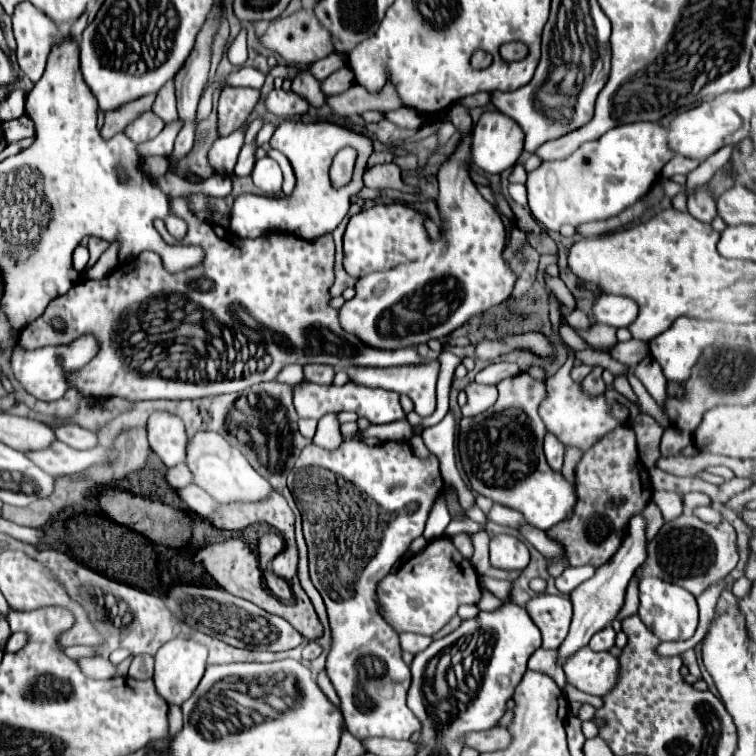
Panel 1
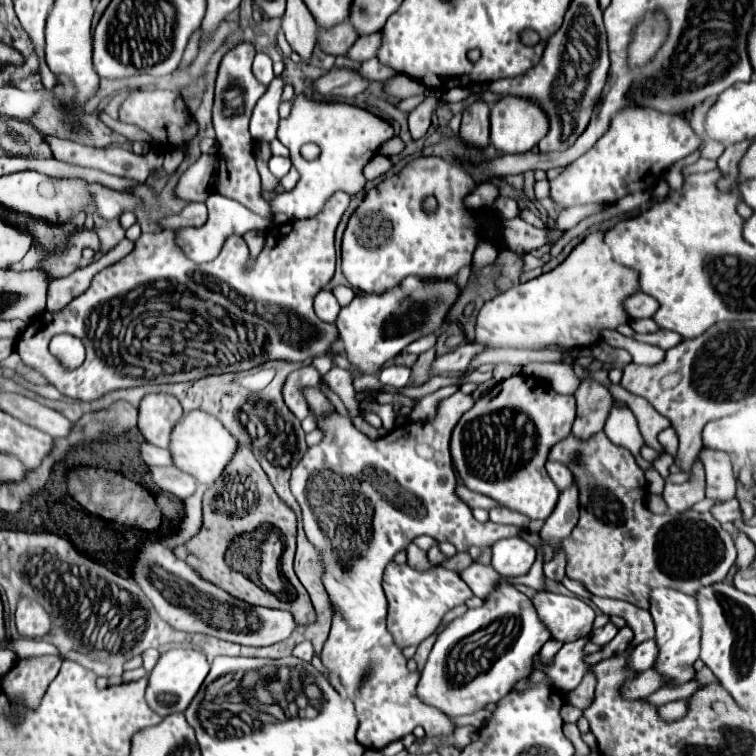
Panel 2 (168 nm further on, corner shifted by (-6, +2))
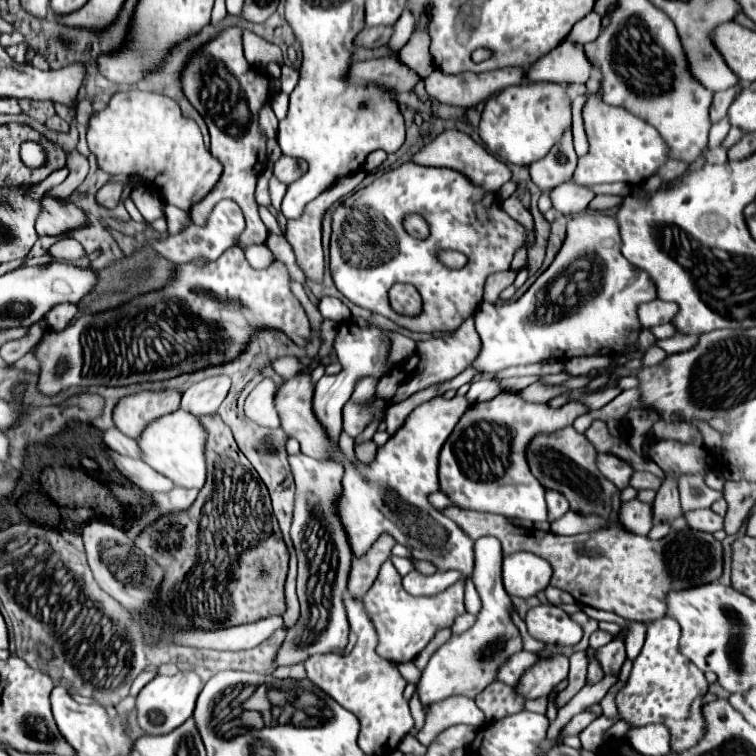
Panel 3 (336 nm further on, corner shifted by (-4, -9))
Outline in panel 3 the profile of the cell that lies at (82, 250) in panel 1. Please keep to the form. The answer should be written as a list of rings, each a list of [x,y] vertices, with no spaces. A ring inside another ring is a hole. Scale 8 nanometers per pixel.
[[[64,237],[64,239],[56,241],[56,243],[48,249],[48,253],[50,253],[54,259],[76,261],[78,257],[84,255],[84,249],[82,249],[82,245],[80,245],[76,239],[72,239],[72,237]]]

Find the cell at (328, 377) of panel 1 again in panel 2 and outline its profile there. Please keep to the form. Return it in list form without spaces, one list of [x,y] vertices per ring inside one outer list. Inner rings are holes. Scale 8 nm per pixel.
[[[332,366],[328,370],[328,374],[322,376],[322,380],[332,392],[336,392],[340,396],[340,400],[344,402],[344,406],[350,412],[350,418],[358,416],[358,402],[354,398],[356,392],[354,392],[354,386],[352,386],[352,376],[346,370],[342,370],[338,366]]]

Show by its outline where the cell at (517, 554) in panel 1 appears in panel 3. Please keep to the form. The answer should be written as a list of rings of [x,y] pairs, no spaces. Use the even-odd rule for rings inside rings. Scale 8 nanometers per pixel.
[[[514,553],[502,565],[504,589],[512,597],[534,597],[550,585],[550,563],[534,553]]]

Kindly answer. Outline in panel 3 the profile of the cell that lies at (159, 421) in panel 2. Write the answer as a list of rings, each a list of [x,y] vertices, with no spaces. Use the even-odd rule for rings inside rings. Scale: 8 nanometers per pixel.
[[[180,389],[140,391],[122,397],[114,407],[114,425],[128,437],[138,439],[144,427],[180,407]]]

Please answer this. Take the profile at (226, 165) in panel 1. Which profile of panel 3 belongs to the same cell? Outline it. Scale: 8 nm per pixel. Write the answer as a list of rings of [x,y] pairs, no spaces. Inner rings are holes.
[[[270,103],[262,109],[262,113],[260,113],[260,127],[262,127],[262,131],[272,139],[272,137],[276,137],[276,131],[278,131],[278,119],[276,119],[276,115],[272,113],[272,107],[270,107]]]

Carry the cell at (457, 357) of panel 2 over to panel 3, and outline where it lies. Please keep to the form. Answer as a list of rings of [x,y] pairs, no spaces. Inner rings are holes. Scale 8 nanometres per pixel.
[[[582,213],[574,215],[566,225],[566,239],[552,265],[536,279],[536,283],[518,301],[482,303],[474,315],[476,331],[482,337],[482,351],[474,367],[484,373],[498,373],[514,365],[532,365],[548,357],[572,359],[582,355],[622,355],[626,347],[636,345],[640,335],[638,305],[656,299],[654,281],[646,271],[634,267],[620,251],[622,241],[618,223],[610,215]]]

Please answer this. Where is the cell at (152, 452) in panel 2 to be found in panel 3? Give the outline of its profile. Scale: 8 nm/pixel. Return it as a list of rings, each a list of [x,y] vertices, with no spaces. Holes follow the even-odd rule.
[[[116,427],[104,429],[104,431],[102,431],[102,441],[104,441],[110,449],[114,449],[114,451],[118,451],[118,453],[122,453],[122,455],[140,457],[140,449],[138,449],[136,441],[130,439],[128,435],[122,435]]]

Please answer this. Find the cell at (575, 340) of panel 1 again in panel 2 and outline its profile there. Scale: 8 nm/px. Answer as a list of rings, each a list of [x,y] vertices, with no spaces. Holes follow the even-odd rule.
[[[658,330],[658,332],[654,332],[654,334],[634,334],[632,338],[638,340],[638,342],[644,342],[644,344],[658,346],[658,348],[662,348],[662,350],[668,350],[668,348],[676,346],[676,344],[682,340],[678,334],[666,332],[666,330]]]

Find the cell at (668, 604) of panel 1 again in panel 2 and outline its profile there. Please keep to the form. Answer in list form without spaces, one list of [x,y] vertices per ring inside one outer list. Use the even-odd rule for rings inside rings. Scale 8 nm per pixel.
[[[654,588],[650,592],[650,614],[656,626],[656,644],[658,644],[658,662],[656,670],[664,676],[672,678],[668,686],[686,684],[694,678],[692,664],[700,654],[700,612],[696,608],[696,598],[684,592],[676,592],[674,588]]]

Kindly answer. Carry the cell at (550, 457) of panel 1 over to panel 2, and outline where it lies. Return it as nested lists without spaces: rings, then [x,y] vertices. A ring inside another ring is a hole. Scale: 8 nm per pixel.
[[[548,462],[546,464],[546,470],[548,470],[548,474],[550,474],[550,478],[554,480],[554,484],[560,488],[560,490],[564,490],[564,488],[568,488],[572,482],[574,482],[574,476],[572,476],[572,472],[570,472],[570,468],[564,468],[564,464],[556,464],[556,462]]]

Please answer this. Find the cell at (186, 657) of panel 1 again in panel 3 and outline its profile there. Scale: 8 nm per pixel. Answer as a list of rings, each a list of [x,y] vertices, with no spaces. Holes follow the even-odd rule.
[[[180,671],[174,677],[154,677],[136,697],[136,721],[148,735],[166,735],[192,717],[196,697],[202,691],[202,681],[194,671]]]

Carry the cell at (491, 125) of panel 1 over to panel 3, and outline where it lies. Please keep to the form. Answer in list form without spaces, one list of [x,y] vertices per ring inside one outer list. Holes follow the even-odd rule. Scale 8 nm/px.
[[[520,83],[492,95],[482,111],[478,125],[480,139],[500,161],[530,165],[548,155],[550,147],[570,129],[572,103],[568,89],[560,83]]]

